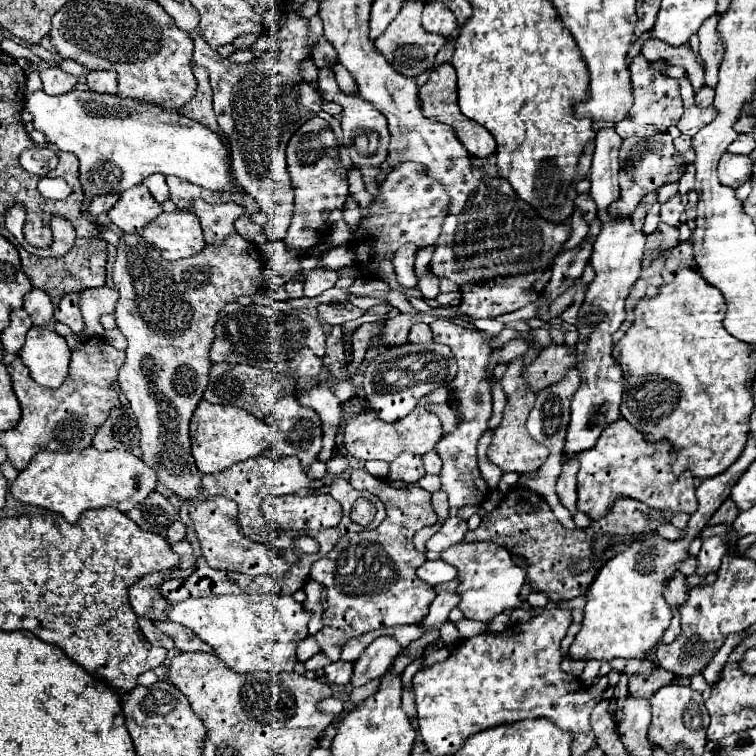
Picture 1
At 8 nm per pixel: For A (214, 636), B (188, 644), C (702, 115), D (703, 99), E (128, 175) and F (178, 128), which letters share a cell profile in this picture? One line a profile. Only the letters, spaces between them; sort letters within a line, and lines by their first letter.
A
B
C
D
E F

